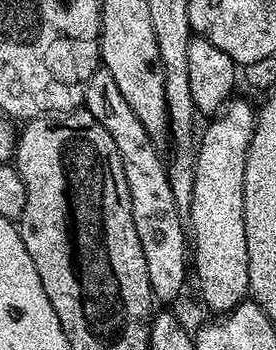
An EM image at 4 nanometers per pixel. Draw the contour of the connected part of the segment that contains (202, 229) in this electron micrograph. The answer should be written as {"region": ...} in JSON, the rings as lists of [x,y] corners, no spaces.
{"region":[[[229,100],[219,115],[207,121],[208,129],[201,140],[199,137],[196,148],[192,205],[186,213],[190,221],[190,268],[205,306],[216,312],[212,314],[231,312],[249,295],[244,171],[250,138],[256,128],[256,114],[257,109],[246,101]]]}

